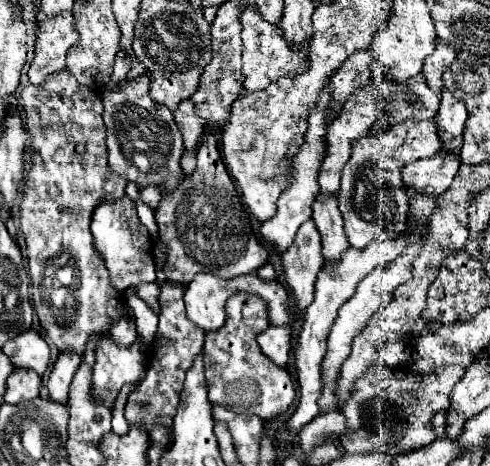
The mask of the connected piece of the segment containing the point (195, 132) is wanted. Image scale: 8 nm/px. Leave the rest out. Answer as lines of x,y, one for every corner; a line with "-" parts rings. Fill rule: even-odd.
186,98
186,100
180,102
178,110
174,112
174,120
176,120
178,130
182,132
184,148
186,150
194,150
196,144
198,144
198,140
200,140
200,136
206,130
206,120
196,114
194,102
190,98

